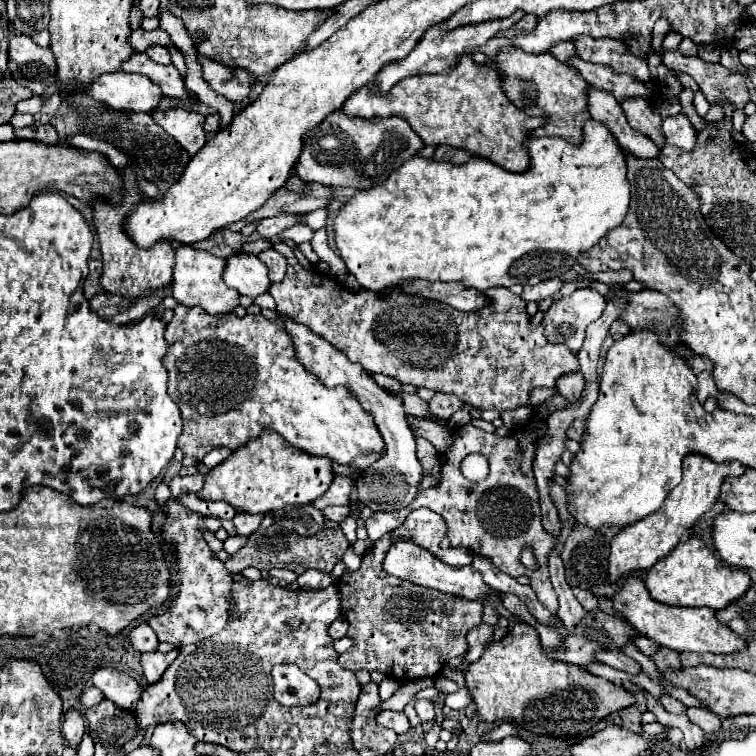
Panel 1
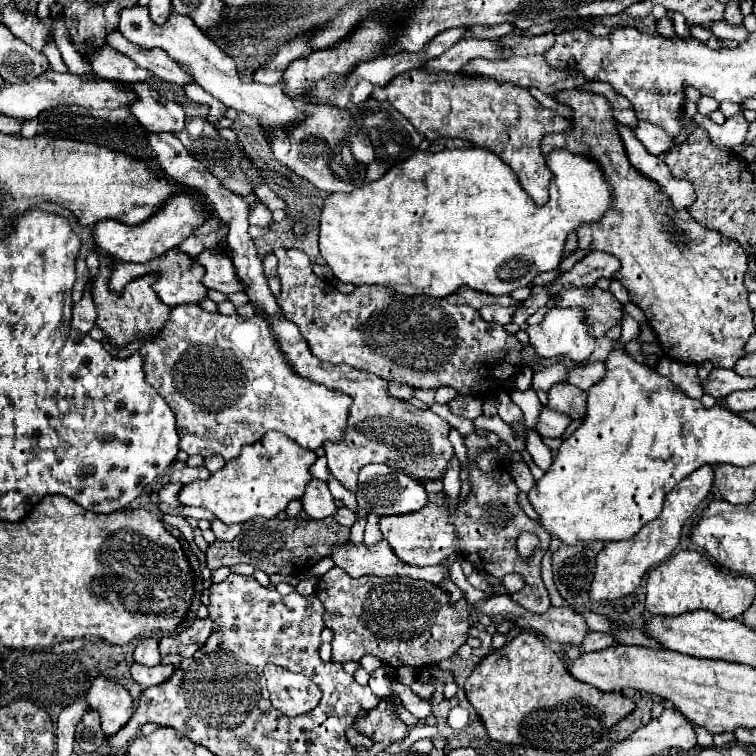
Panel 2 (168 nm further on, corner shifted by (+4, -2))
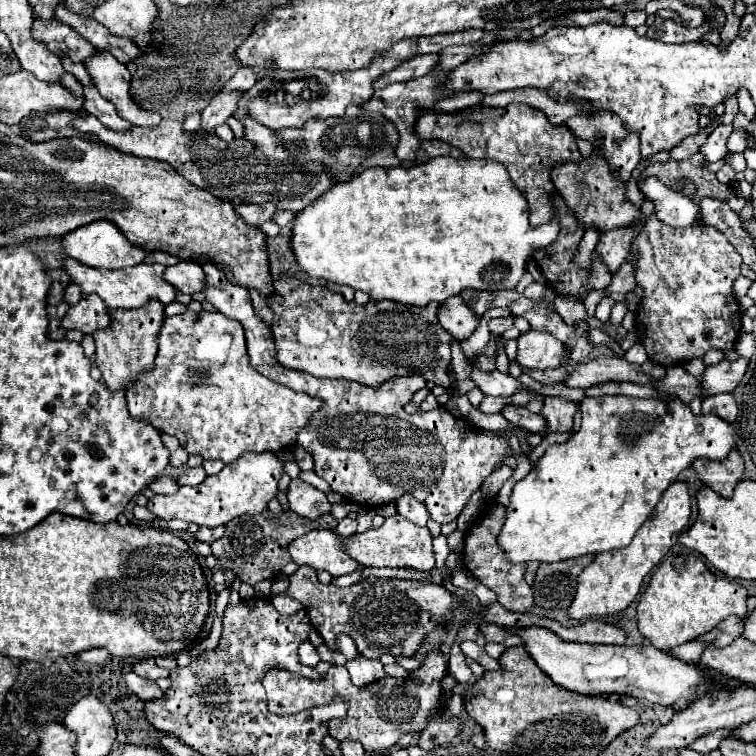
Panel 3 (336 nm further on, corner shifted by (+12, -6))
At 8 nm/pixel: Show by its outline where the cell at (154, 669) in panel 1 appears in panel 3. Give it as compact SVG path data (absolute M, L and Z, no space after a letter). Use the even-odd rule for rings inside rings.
M128 673L126 675L126 683L128 683L128 689L134 691L142 701L154 701L154 699L162 699L164 697L162 689L154 681L142 679L136 673Z

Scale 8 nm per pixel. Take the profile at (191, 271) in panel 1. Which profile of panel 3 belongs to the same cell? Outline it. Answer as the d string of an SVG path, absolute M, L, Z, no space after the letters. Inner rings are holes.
M64 259L64 271L68 273L70 281L80 285L82 293L84 295L90 295L90 293L96 293L110 309L134 309L134 307L142 307L146 305L150 299L158 299L162 305L168 305L174 301L176 297L176 289L172 289L172 285L168 285L164 279L162 279L162 273L164 273L166 267L162 265L134 265L134 267L128 267L128 269L94 269L94 267L86 267L82 265L80 261L76 259Z

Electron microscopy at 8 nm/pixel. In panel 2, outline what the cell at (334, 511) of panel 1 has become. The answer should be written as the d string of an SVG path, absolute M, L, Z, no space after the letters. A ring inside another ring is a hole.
M340 507L340 509L336 509L336 513L334 513L334 519L336 519L340 525L352 527L352 523L356 521L356 515L354 515L350 509L346 509L346 507Z

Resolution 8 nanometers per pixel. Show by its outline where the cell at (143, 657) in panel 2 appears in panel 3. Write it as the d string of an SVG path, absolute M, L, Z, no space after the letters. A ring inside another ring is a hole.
M142 659L134 665L134 673L140 675L140 677L146 677L146 679L160 679L160 677L168 677L168 669L162 669L156 665L154 659Z

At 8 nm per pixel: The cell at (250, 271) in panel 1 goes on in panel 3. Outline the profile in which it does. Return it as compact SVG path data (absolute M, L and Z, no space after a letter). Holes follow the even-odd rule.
M178 261L176 265L166 267L164 281L168 281L178 291L192 295L202 289L204 273L200 269L200 263L196 263L196 261Z

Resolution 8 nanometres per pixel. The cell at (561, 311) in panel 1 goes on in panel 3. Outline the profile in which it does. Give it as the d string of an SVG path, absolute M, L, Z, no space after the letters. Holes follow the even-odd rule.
M532 329L518 337L516 361L526 371L556 369L564 361L564 355L564 343L556 341L556 337L552 337L550 333L540 333Z

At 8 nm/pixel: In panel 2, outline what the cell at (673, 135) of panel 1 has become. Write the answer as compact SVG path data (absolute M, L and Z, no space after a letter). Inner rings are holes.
M638 123L636 129L632 129L634 135L644 143L644 147L648 149L648 153L652 155L662 155L666 151L670 151L672 147L676 147L676 139L672 135L668 135L662 127L652 125L652 123Z

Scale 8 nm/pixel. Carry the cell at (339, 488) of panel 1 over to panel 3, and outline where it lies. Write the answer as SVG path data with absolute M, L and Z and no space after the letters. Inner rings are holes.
M292 479L288 485L288 505L294 513L300 513L302 517L320 517L330 511L330 503L322 491L316 487L304 483L302 479Z

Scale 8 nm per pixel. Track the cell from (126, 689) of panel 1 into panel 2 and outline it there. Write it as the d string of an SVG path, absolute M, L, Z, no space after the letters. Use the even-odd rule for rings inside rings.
M102 675L94 679L92 687L88 689L86 699L88 699L90 707L100 713L102 729L104 729L106 737L116 733L118 729L122 729L122 725L128 723L128 719L134 713L130 691L124 685L120 685L118 681L110 681Z

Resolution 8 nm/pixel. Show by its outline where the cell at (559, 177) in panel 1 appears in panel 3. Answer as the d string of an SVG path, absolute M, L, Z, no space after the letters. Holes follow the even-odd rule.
M436 157L428 163L422 165L412 165L408 169L404 167L370 167L358 177L346 181L346 183L336 183L332 189L328 189L324 195L320 195L312 205L296 213L294 217L294 227L290 235L290 249L296 257L298 267L308 273L310 277L318 277L330 283L338 285L350 285L352 289L366 291L374 301L396 301L404 305L416 305L416 307L426 307L430 301L442 303L452 295L458 295L462 289L480 289L480 291L502 291L502 289L514 289L516 283L520 281L522 273L526 271L526 261L532 257L534 249L544 249L550 245L556 235L558 235L558 217L554 217L550 223L532 227L528 221L528 207L526 199L522 199L522 193L516 189L512 179L508 177L508 171L488 159L452 159L452 157Z

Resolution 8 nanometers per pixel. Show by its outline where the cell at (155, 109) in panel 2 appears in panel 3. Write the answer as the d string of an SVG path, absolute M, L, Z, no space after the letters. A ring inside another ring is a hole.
M98 49L90 59L84 61L84 67L88 69L100 95L104 95L116 107L120 117L138 127L154 127L162 121L158 113L144 111L132 101L130 71L112 53Z

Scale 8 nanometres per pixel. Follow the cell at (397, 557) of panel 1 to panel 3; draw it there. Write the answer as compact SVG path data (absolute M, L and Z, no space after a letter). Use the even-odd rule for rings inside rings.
M318 529L290 541L288 553L294 563L310 565L316 571L328 571L332 577L354 573L358 563L344 553L340 541L338 533Z

